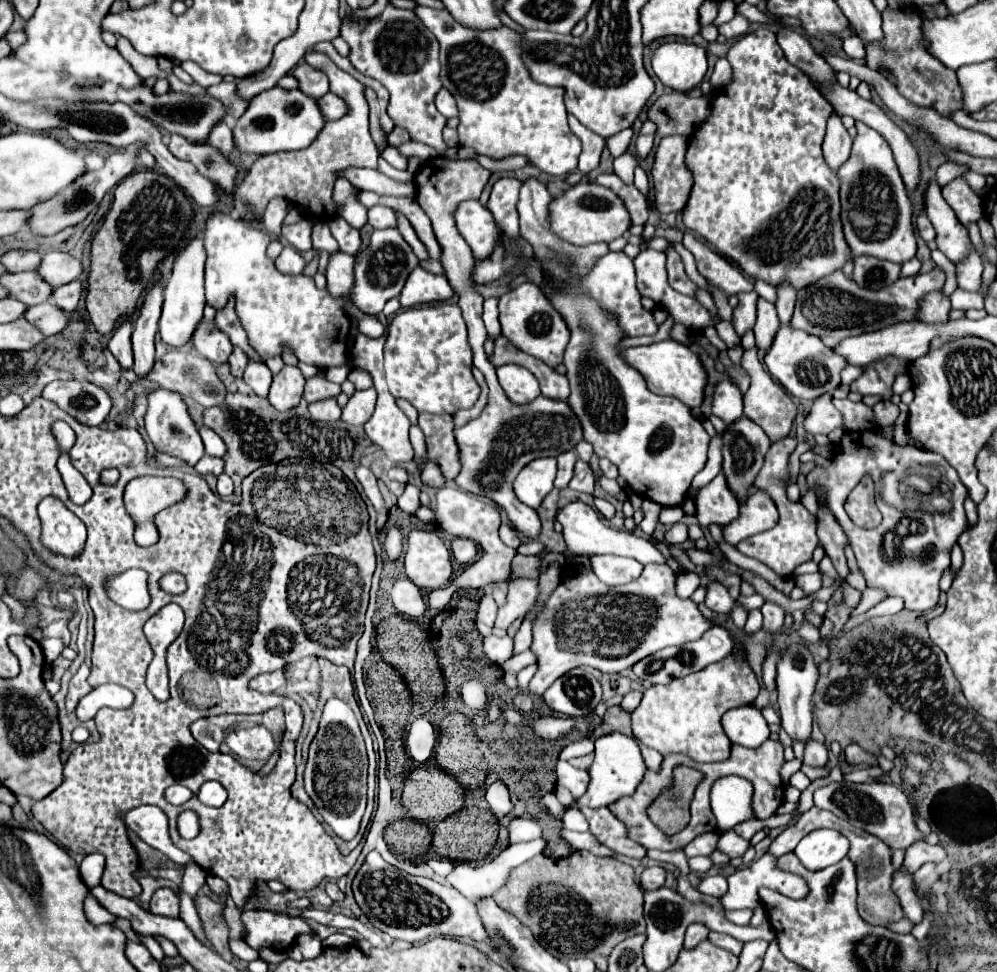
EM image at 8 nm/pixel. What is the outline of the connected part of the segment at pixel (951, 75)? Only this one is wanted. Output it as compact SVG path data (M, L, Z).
M900 6L900 8L886 8L882 12L882 32L884 40L880 44L866 44L866 64L872 70L884 68L884 72L892 72L896 80L898 92L912 104L922 108L932 108L940 116L950 118L952 112L962 110L964 94L960 92L960 84L956 80L956 72L944 68L940 60L928 56L924 52L924 44L920 44L920 24L924 22L918 6Z

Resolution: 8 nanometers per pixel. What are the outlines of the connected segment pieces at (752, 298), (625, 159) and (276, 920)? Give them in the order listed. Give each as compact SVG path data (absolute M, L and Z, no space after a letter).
M756 292L738 294L740 304L734 308L732 326L734 326L734 330L738 332L740 338L742 338L748 330L754 328L754 322L756 322L756 298L758 298Z
M624 154L622 158L614 160L614 172L622 178L622 182L632 184L632 174L638 166L638 158L634 154Z
M244 910L242 926L248 930L246 944L254 950L260 946L286 950L290 948L302 934L316 934L308 922L300 916L264 912L264 910Z

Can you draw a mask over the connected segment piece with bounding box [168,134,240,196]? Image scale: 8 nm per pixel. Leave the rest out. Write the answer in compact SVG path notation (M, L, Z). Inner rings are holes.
M172 134L168 148L176 158L192 162L198 168L198 172L212 180L222 192L234 196L234 188L240 178L240 166L232 164L210 142L192 144L190 140L184 140L184 136Z

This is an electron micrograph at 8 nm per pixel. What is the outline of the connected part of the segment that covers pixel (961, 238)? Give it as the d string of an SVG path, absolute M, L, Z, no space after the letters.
M930 182L926 190L926 216L936 228L938 250L944 252L946 258L954 264L966 260L968 252L974 250L968 230L960 224L960 220L956 220L956 214L952 212L952 208L948 208L936 182Z

